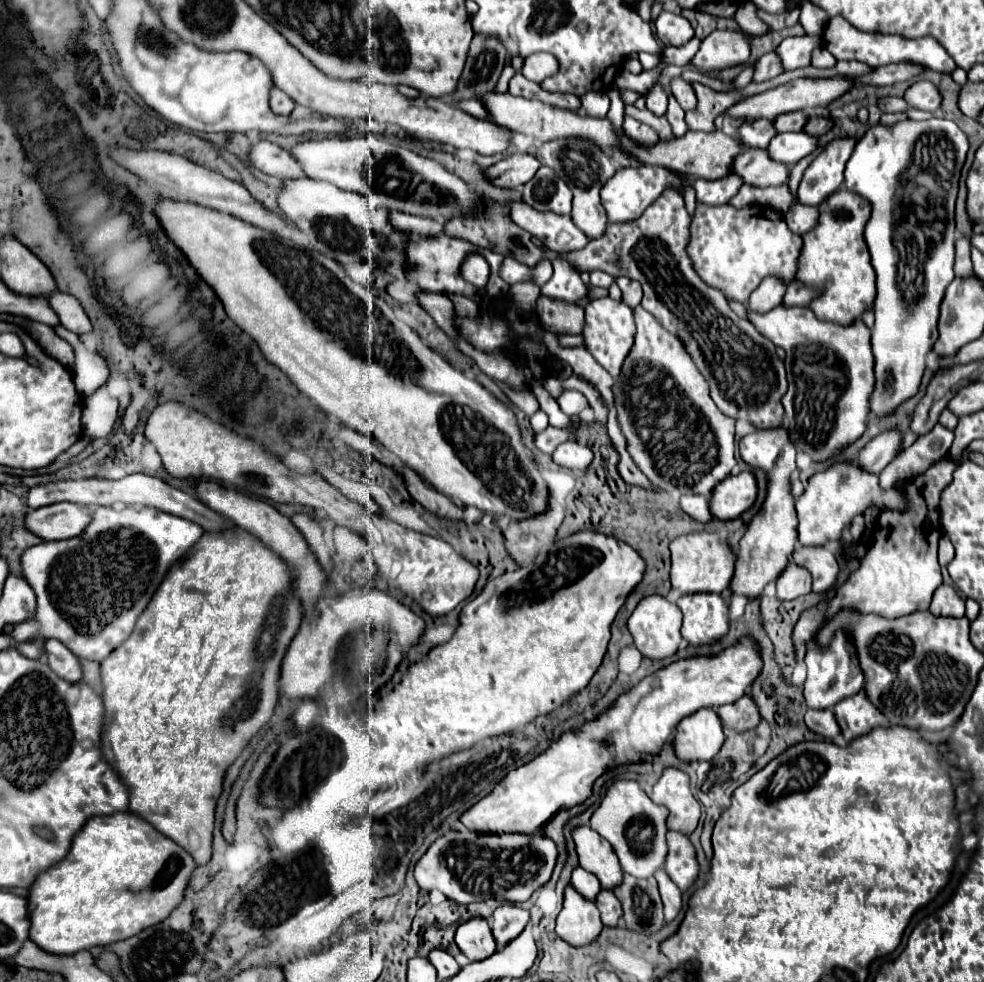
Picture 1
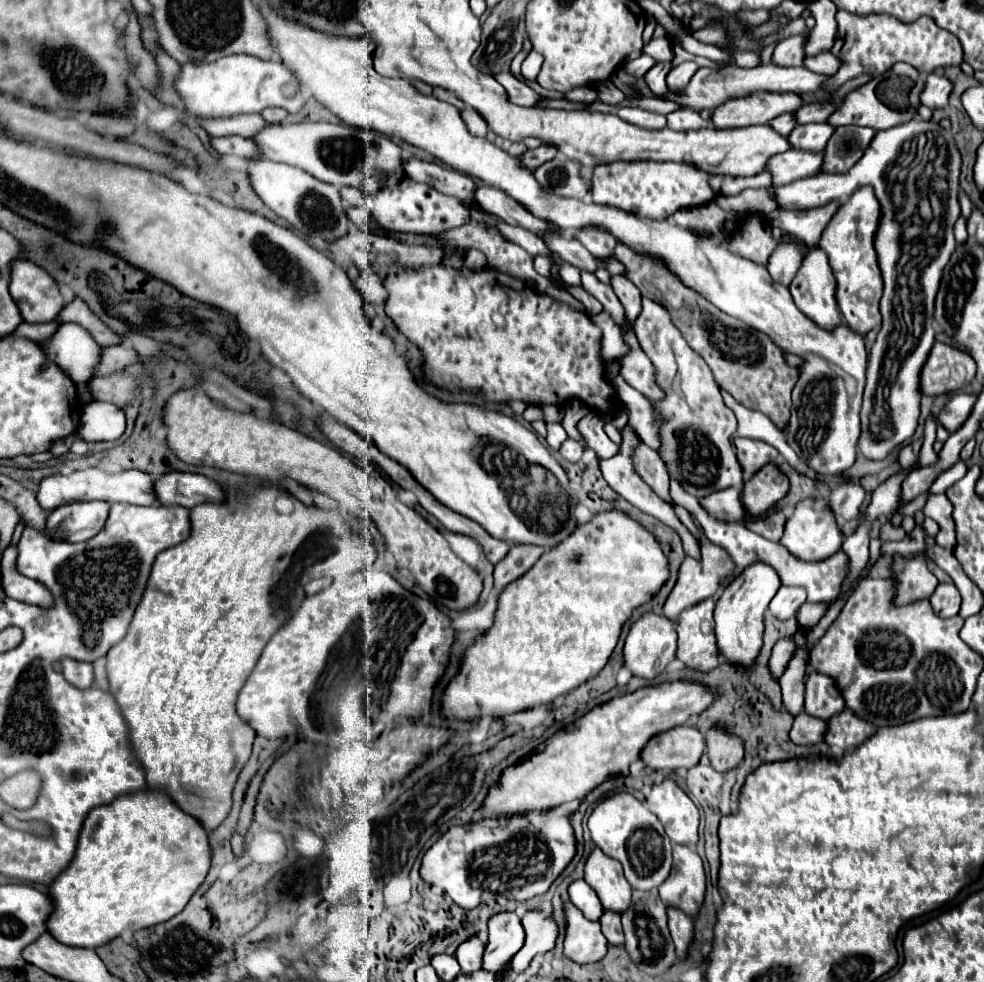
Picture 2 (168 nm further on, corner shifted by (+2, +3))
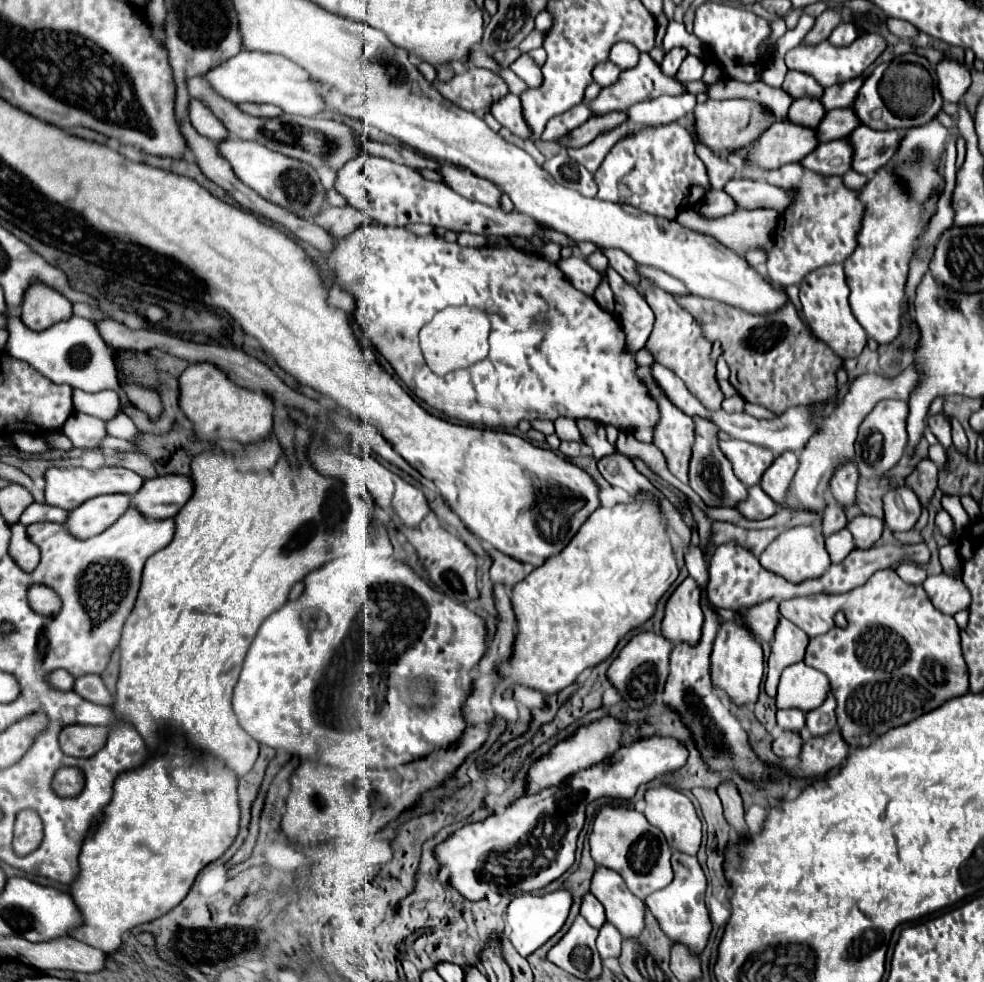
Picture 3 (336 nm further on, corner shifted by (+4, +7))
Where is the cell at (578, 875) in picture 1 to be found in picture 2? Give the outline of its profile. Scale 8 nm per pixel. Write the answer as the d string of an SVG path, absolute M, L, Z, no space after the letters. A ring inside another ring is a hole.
M577 880L569 886L569 896L571 902L589 918L589 920L599 920L603 914L601 902L597 900L597 894L593 892L593 888L589 888L589 884L585 884L585 880Z

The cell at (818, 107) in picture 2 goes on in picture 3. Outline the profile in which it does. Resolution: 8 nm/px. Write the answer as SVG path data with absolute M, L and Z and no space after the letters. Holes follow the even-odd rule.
M859 76L855 80L847 80L843 84L835 84L835 86L827 88L821 96L823 108L827 108L827 112L835 110L835 108L849 108L853 104L855 94L859 92L861 84L863 84L863 78Z

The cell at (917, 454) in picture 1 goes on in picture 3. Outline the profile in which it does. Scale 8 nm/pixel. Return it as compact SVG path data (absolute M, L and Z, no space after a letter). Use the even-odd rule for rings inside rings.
M937 443L929 447L928 457L939 467L943 467L946 462L946 449Z

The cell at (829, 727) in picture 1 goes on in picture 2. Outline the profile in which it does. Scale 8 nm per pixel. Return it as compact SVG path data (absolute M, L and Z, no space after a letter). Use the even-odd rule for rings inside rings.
M803 712L801 716L795 718L789 738L797 746L813 746L823 742L823 734L825 734L825 722Z

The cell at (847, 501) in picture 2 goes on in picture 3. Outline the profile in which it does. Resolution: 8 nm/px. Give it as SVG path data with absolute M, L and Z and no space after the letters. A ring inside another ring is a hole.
M833 504L825 510L825 516L823 516L823 534L825 536L835 530L845 528L845 524L847 524L847 518L845 518L845 512L839 504Z

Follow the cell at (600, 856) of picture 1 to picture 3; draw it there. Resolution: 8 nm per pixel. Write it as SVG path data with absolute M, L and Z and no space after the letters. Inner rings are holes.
M597 866L591 880L591 892L603 904L607 922L611 922L621 932L621 936L629 938L641 932L645 904L629 892L617 872Z

